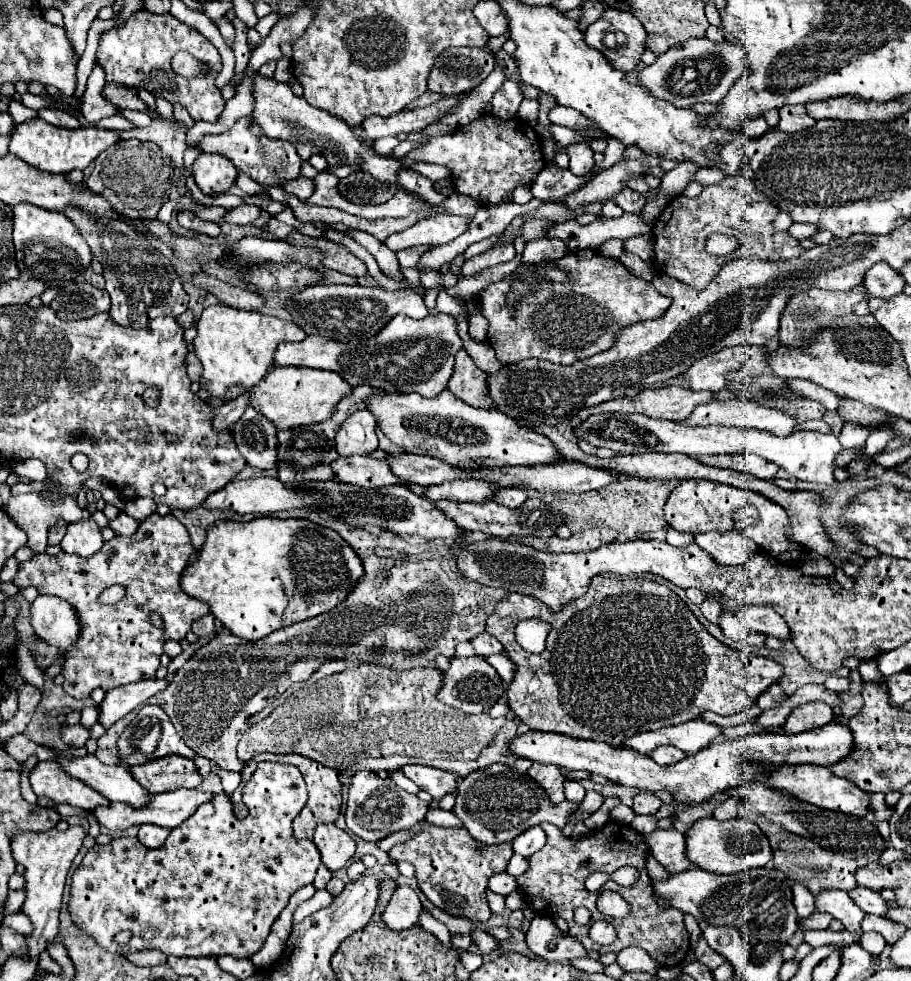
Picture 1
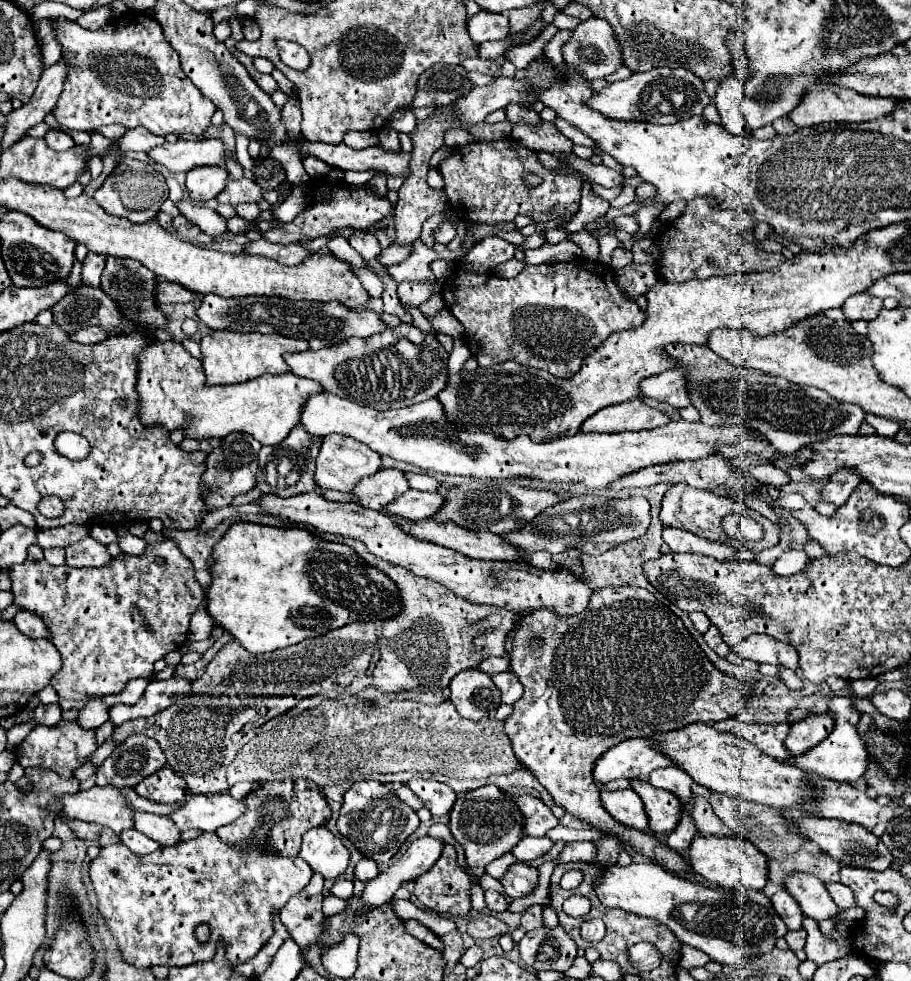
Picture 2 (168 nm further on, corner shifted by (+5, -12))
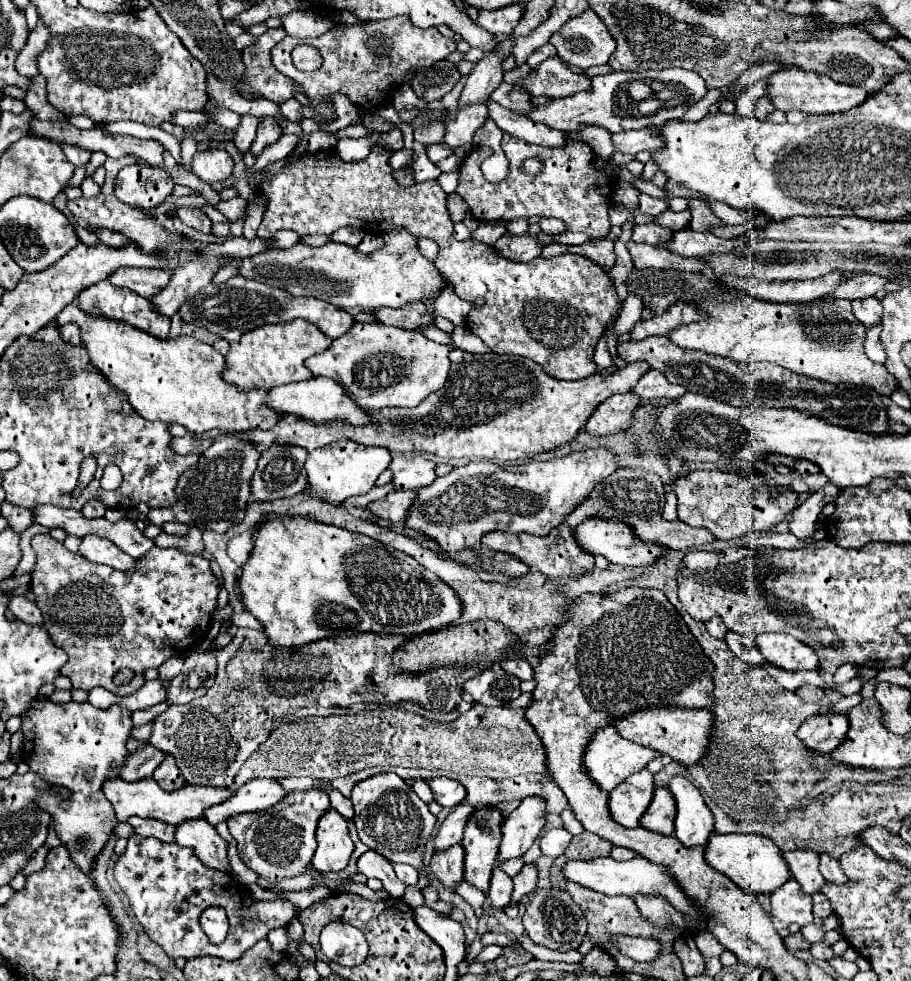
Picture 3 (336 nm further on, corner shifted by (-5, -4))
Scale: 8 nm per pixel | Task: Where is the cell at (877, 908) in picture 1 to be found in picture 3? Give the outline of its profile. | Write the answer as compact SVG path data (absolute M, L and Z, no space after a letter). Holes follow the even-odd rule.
M823 854L823 856L819 856L819 858L821 858L819 868L821 868L821 874L825 876L825 880L829 880L829 882L833 882L833 884L847 880L847 876L843 874L843 870L841 870L841 866L839 866L839 862L837 862L835 858L831 858L829 854Z

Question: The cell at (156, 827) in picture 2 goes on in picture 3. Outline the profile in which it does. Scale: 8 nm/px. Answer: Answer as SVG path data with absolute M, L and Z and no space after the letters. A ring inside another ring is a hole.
M187 820L185 824L179 824L175 842L189 846L195 856L209 868L231 872L227 858L227 840L223 840L215 826L207 824L207 820Z

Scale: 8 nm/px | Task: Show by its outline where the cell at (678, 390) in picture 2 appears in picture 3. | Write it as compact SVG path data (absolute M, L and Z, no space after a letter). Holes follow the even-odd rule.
M649 370L645 372L645 376L637 382L637 386L633 388L633 392L639 398L647 398L647 400L659 400L659 398L679 398L681 394L685 394L683 386L677 384L669 384L667 378L661 372Z

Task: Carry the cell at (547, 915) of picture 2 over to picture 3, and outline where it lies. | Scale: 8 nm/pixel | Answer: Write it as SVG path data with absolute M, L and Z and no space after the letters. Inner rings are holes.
M583 832L579 836L573 836L571 844L567 846L567 850L563 852L563 856L559 856L555 862L553 862L553 868L551 868L551 884L557 886L561 884L565 878L557 872L557 866L563 866L565 862L569 860L589 860L589 858L599 858L599 856L609 856L611 852L611 842L591 834L591 832Z

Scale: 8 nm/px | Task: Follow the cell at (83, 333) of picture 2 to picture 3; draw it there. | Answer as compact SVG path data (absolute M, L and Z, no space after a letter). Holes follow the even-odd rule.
M65 324L60 328L61 336L64 341L72 344L72 345L80 345L81 337L79 326L76 324Z

